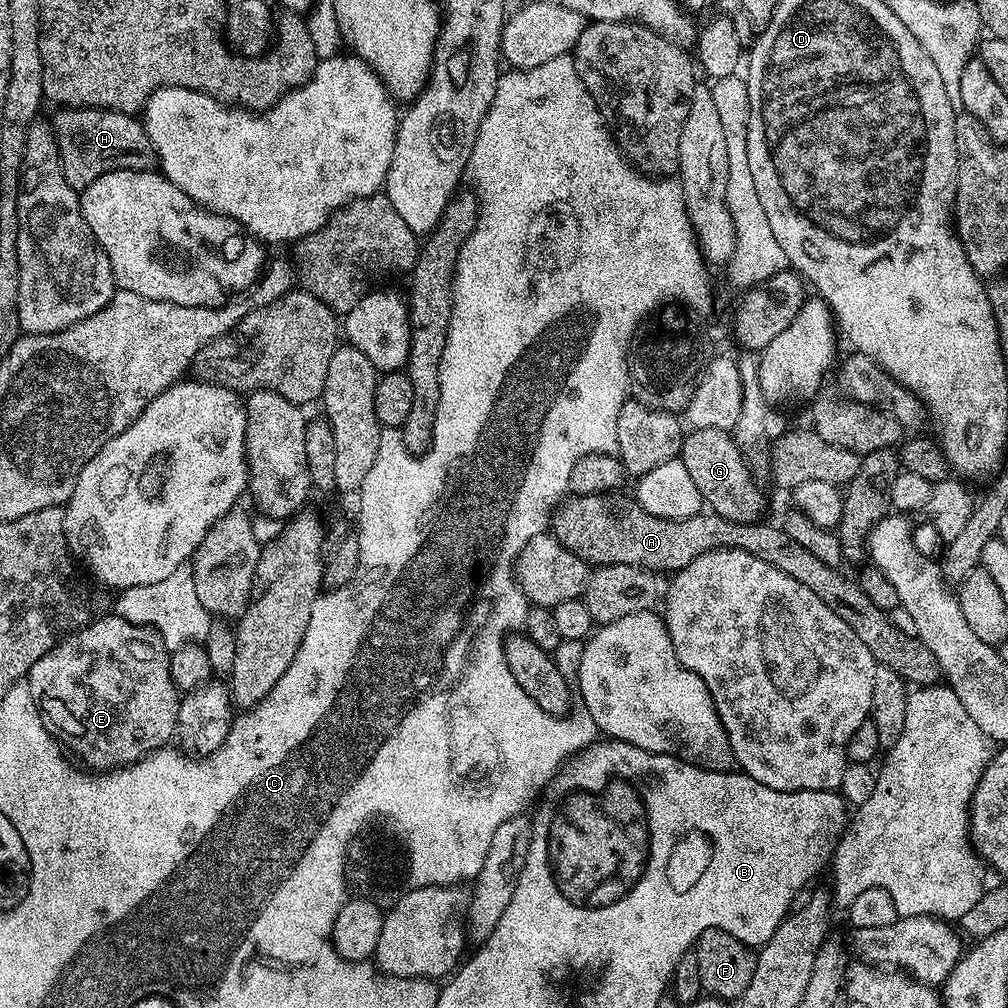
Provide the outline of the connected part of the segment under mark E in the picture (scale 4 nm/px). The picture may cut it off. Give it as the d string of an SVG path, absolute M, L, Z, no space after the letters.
M118 615L93 618L83 628L69 632L50 651L30 666L26 683L47 727L61 737L69 736L84 748L97 748L116 766L135 762L163 747L177 731L182 693L170 674L169 649L152 628L132 624Z

